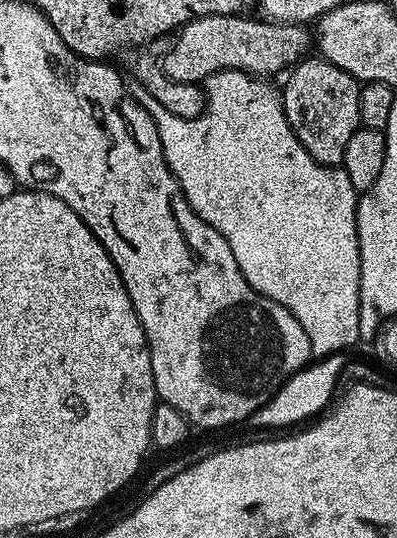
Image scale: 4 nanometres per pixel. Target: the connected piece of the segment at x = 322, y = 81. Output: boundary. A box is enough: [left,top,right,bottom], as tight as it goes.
[282,57,361,167]

